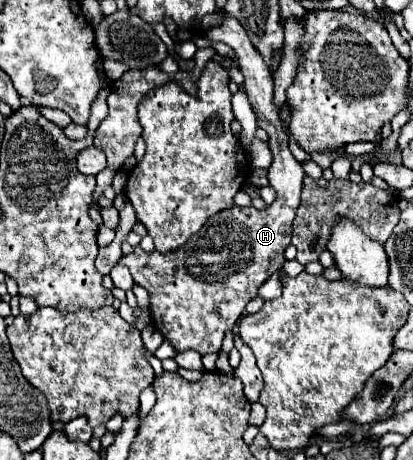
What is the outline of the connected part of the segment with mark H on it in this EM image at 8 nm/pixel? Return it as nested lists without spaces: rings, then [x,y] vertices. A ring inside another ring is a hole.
[[[225,16],[223,26],[207,32],[205,38],[225,42],[237,52],[241,72],[245,76],[243,86],[257,116],[257,126],[269,134],[267,144],[273,152],[273,164],[267,170],[267,178],[275,188],[277,198],[265,210],[233,206],[211,216],[199,234],[191,236],[179,250],[171,254],[145,252],[135,246],[131,254],[123,254],[119,260],[119,264],[129,268],[133,282],[149,292],[153,326],[163,334],[163,340],[169,342],[175,352],[197,350],[199,354],[221,350],[225,332],[235,328],[235,322],[243,316],[247,302],[255,298],[259,286],[283,266],[283,252],[291,244],[291,224],[299,206],[305,176],[301,164],[293,158],[287,146],[287,134],[281,126],[279,108],[273,102],[273,74],[263,56],[251,44],[241,22]]]

